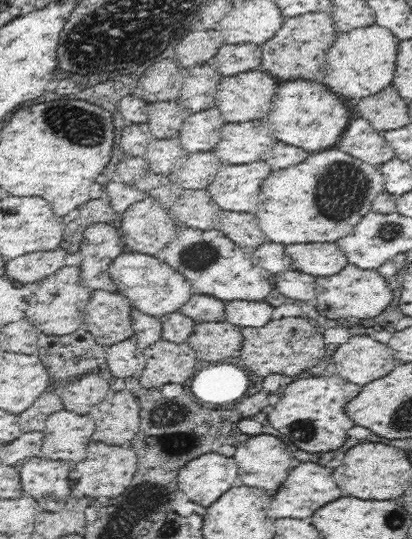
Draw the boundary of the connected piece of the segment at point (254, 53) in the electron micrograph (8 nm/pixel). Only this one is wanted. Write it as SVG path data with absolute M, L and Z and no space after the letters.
M223 44L209 62L222 77L230 77L245 70L261 68L261 46L257 44Z

